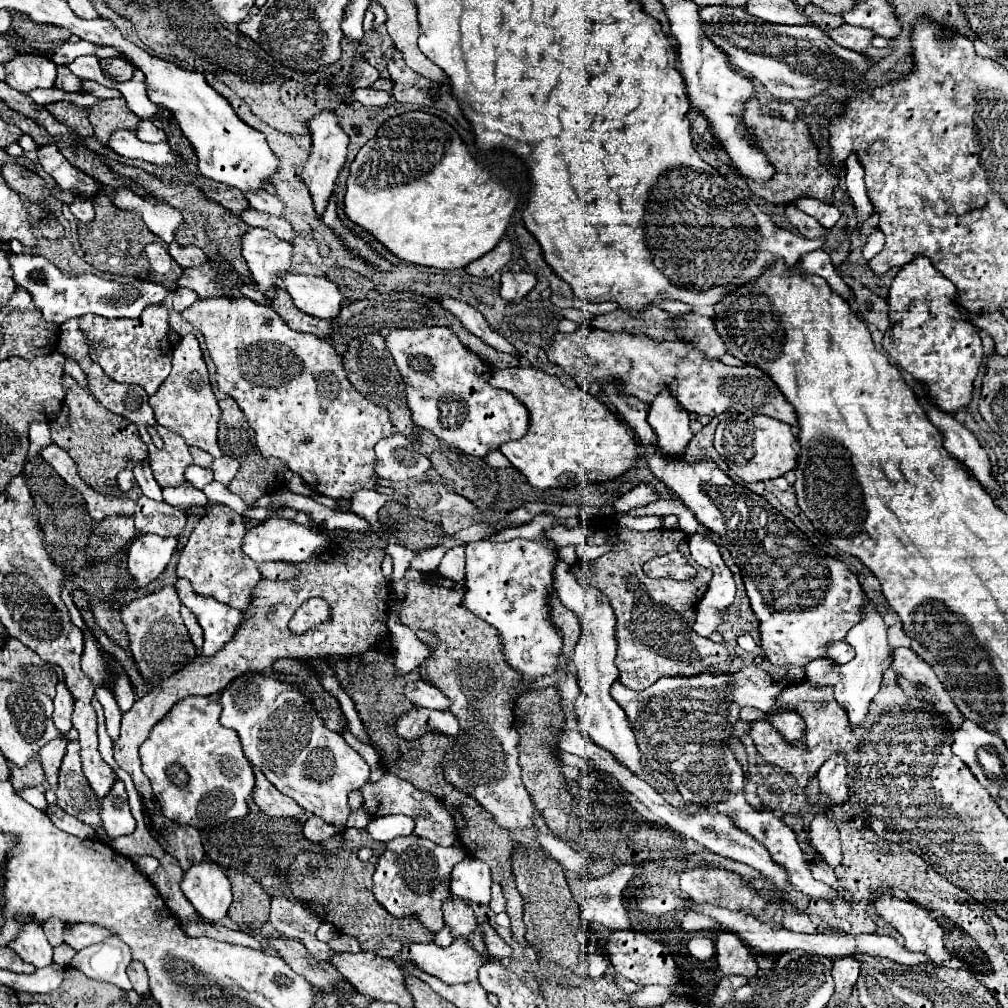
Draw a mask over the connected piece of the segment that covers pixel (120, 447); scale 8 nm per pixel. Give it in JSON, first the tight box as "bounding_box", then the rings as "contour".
{"bounding_box":[51,375,147,493],"contour":[[[63,375],[63,387],[65,387],[65,403],[69,405],[69,425],[59,427],[51,425],[51,439],[59,447],[67,449],[69,455],[75,459],[79,465],[81,477],[95,489],[103,489],[109,493],[113,489],[113,481],[117,479],[117,473],[135,467],[139,461],[147,459],[147,445],[141,441],[137,427],[131,421],[125,421],[123,417],[109,413],[91,393],[85,395],[85,391],[73,381],[73,377]]]}

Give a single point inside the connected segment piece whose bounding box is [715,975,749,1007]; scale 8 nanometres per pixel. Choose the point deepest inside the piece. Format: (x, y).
(726, 986)

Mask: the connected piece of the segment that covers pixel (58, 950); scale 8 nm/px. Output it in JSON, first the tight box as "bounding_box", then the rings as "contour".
{"bounding_box":[53,943,77,967],"contour":[[[63,943],[63,945],[55,947],[53,961],[55,961],[57,965],[63,965],[63,967],[67,967],[75,955],[77,955],[77,951],[75,951],[73,947],[69,947],[69,945],[65,945],[65,943]]]}

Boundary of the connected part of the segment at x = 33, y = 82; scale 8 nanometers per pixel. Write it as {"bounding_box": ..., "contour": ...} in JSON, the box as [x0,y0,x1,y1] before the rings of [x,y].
{"bounding_box":[5,55,55,93],"contour":[[[17,55],[9,63],[5,63],[7,69],[7,83],[21,91],[29,93],[37,87],[51,87],[55,85],[55,63],[47,57],[37,55]]]}

